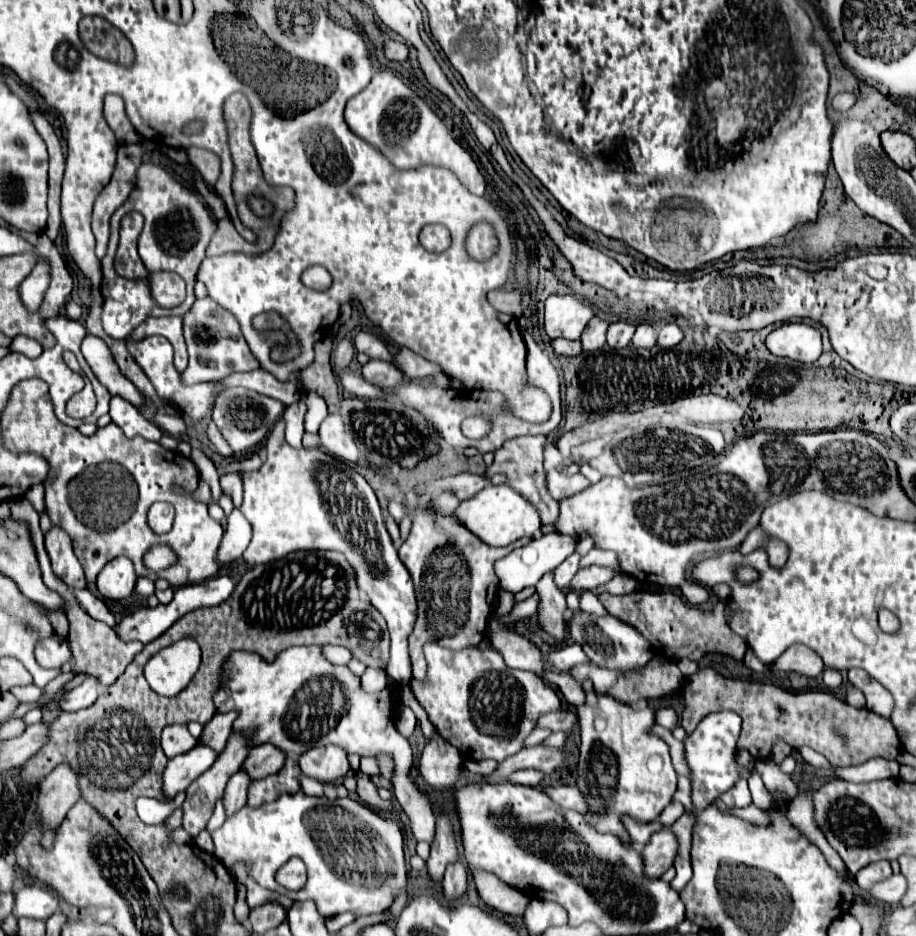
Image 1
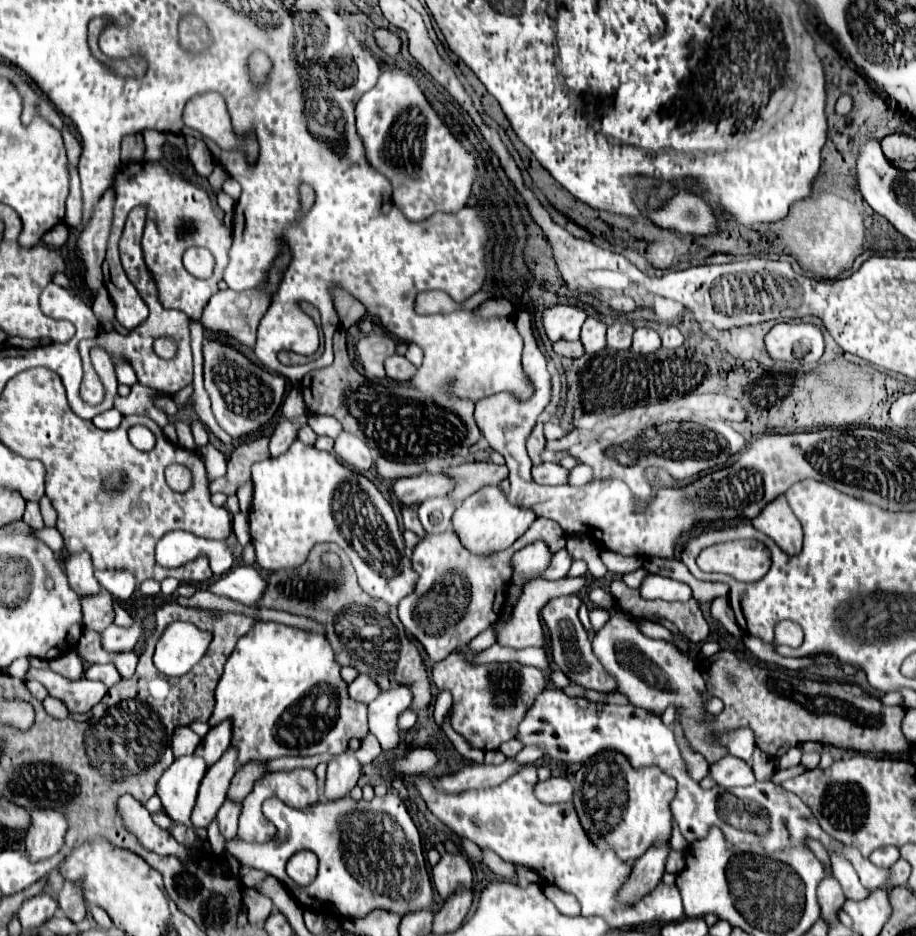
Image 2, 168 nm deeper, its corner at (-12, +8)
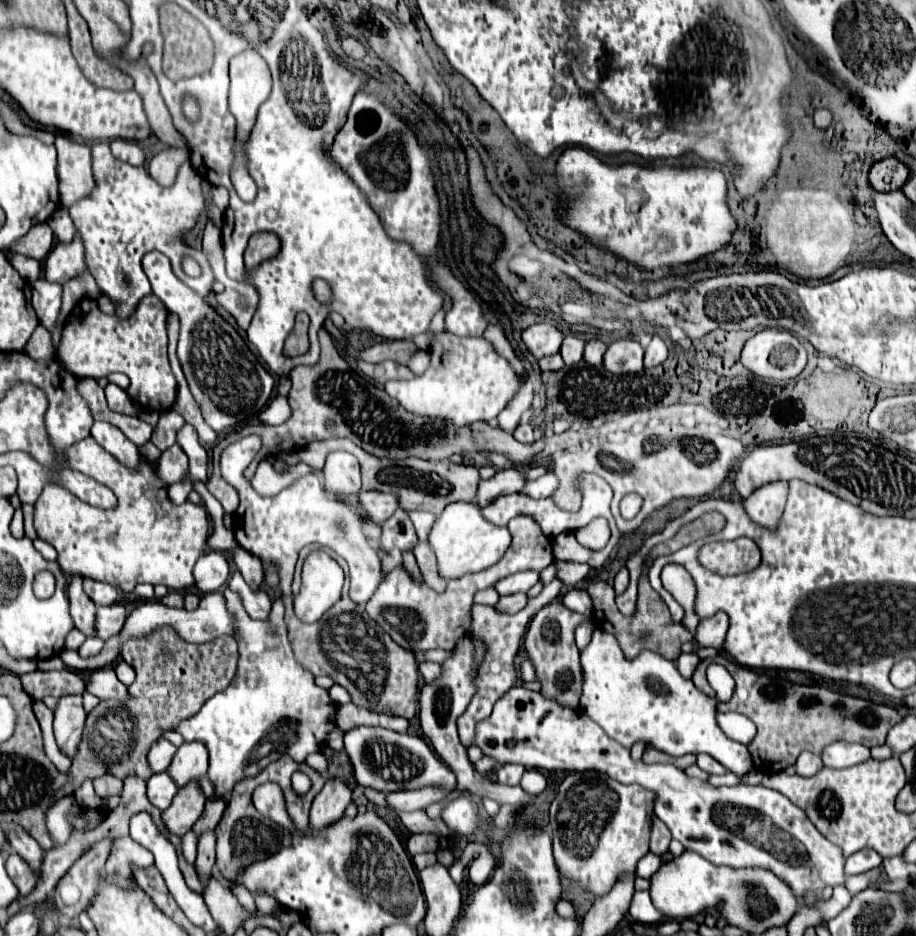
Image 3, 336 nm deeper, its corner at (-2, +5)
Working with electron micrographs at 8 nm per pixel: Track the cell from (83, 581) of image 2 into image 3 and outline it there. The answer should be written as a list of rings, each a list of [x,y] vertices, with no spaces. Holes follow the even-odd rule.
[[[74,575],[68,585],[68,597],[70,597],[70,615],[74,619],[76,629],[80,629],[86,637],[96,637],[96,605],[82,589],[82,577]]]

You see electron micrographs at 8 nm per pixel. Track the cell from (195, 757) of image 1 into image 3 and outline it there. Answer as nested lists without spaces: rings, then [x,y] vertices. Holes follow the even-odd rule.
[[[166,771],[164,773],[154,773],[146,781],[146,797],[160,811],[164,811],[172,803],[176,793],[178,793],[178,787],[176,787],[176,783],[172,781],[172,777]]]

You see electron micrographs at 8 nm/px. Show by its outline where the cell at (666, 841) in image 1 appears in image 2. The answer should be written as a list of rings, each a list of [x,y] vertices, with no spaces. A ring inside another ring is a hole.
[[[670,842],[652,844],[646,850],[646,854],[636,860],[626,886],[618,894],[622,904],[626,906],[634,904],[634,900],[640,900],[642,896],[646,896],[650,890],[654,890],[660,884],[670,850],[672,850]]]

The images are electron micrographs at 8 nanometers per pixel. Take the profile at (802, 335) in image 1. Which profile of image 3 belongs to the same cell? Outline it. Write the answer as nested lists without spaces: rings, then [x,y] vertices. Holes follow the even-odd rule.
[[[764,329],[746,341],[740,363],[764,379],[794,379],[806,367],[806,349],[788,331]]]

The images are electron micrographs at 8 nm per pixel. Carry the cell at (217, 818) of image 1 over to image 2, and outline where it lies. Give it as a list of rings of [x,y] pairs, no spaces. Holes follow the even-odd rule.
[[[212,822],[208,826],[208,842],[210,842],[210,848],[216,854],[222,854],[222,850],[224,850],[224,836],[222,836],[222,832],[218,828],[218,822]]]

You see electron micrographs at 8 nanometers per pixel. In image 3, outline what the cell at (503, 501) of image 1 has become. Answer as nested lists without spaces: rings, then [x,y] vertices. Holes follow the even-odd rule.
[[[464,501],[450,503],[432,525],[432,531],[428,533],[428,543],[438,557],[438,575],[442,579],[458,579],[460,575],[492,567],[506,553],[510,539],[512,537],[506,527],[496,527],[488,523],[482,517],[480,507],[476,503],[464,503]]]

